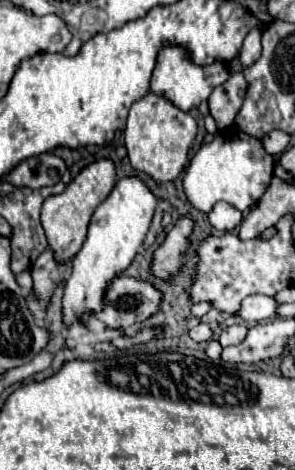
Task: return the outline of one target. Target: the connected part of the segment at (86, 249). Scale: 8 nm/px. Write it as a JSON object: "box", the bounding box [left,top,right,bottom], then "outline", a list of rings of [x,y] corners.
{"box":[63,177,157,327],"outline":[[[123,177],[111,191],[111,195],[95,209],[87,239],[81,247],[81,251],[75,255],[71,263],[71,275],[65,281],[65,291],[63,291],[63,323],[67,327],[71,325],[89,325],[89,319],[93,313],[103,311],[105,303],[105,293],[121,271],[125,271],[139,247],[143,245],[143,239],[149,231],[153,213],[155,213],[157,199],[153,193],[143,185],[141,179],[137,177]]]}

